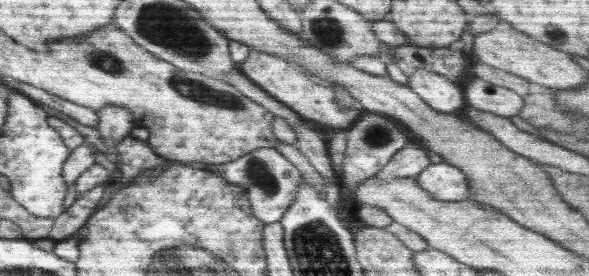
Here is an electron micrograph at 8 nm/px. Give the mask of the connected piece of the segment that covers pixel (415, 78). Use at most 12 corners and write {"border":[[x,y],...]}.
{"border":[[415,70],[408,85],[436,111],[460,114],[459,84]]}

